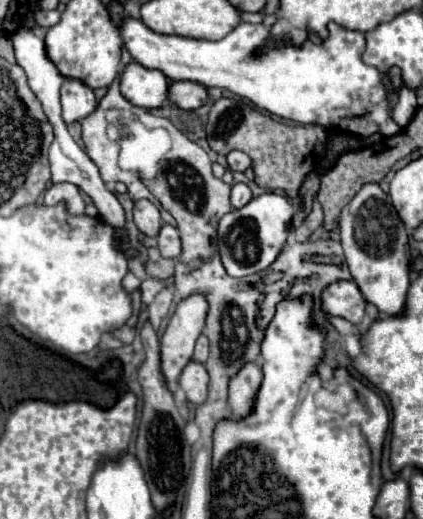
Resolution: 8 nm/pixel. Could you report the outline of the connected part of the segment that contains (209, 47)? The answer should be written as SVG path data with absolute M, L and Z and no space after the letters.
M125 18L119 24L119 32L123 38L123 46L129 50L131 58L139 62L145 68L161 70L169 80L189 80L203 86L217 86L227 88L235 92L237 96L243 96L251 100L255 106L277 114L287 120L295 120L299 124L319 124L319 126L337 126L341 130L359 134L359 136L371 136L375 132L381 132L383 136L397 134L401 128L393 122L389 102L385 98L385 86L381 82L379 70L373 66L363 64L363 32L343 30L337 24L329 26L329 38L315 44L307 40L301 48L293 46L273 46L269 42L269 30L263 24L245 24L241 22L235 30L231 30L223 40L209 42L209 40L193 40L183 36L167 36L157 34L149 30L141 20L137 18Z

